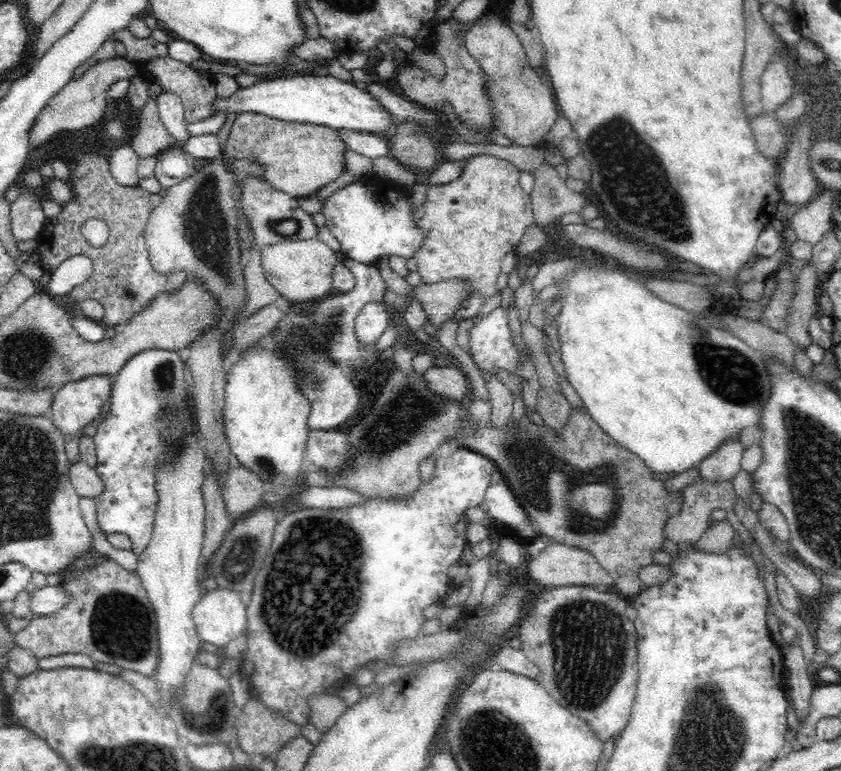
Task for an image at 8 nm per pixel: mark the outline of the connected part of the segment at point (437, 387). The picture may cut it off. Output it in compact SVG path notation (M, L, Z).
M450 365L445 368L434 368L432 366L424 373L424 378L431 384L432 390L439 396L448 396L452 400L460 400L471 396L470 386L462 370Z

